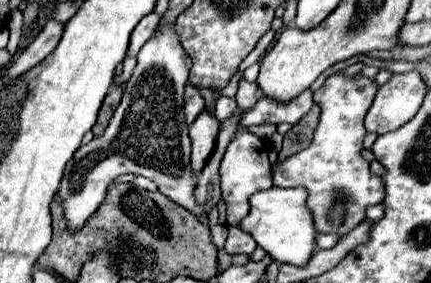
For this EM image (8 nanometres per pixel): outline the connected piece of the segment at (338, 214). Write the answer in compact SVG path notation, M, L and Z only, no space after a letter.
M334 73L334 75L330 75L330 77L326 79L326 83L314 93L314 103L320 105L320 111L322 111L322 113L320 113L320 121L318 121L318 127L316 127L316 131L314 131L314 139L312 139L312 143L310 143L304 151L296 153L296 155L292 155L292 157L288 157L288 159L284 159L282 163L272 165L272 181L274 181L274 185L278 185L278 187L304 187L304 189L308 189L308 201L306 201L306 205L308 205L308 209L310 209L310 213L312 213L312 217L314 217L316 233L346 235L346 233L350 233L356 225L360 225L360 223L364 221L366 207L370 207L370 205L378 205L378 203L384 201L384 181L382 181L380 177L372 175L372 171L370 171L370 163L362 157L362 149L364 149L362 141L364 141L364 135L366 135L366 129L364 129L364 115L366 115L366 111L370 109L376 91L378 91L378 83L376 83L374 79L364 77L364 75L344 75L344 73Z

